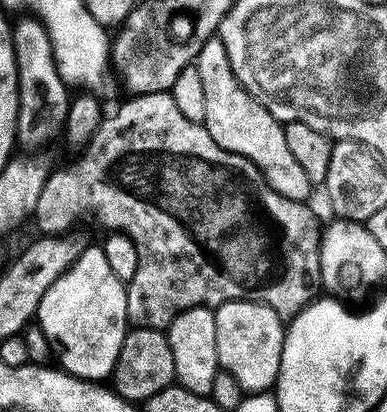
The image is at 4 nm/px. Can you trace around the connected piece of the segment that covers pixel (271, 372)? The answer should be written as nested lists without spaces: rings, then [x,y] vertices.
[[[230,300],[218,305],[214,309],[214,314],[215,325],[217,326],[217,358],[220,369],[233,374],[233,378],[237,378],[244,393],[254,394],[274,389],[279,379],[283,337],[285,335],[285,324],[281,317],[272,308],[259,304],[256,300]]]

